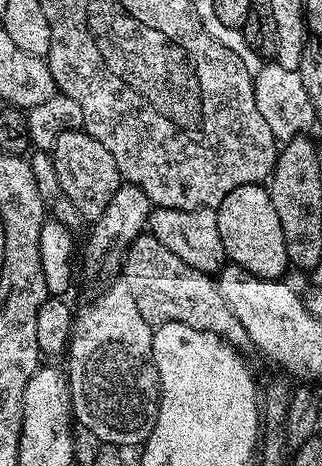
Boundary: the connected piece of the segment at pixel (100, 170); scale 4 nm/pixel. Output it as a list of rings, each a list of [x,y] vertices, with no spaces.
[[[83,130],[79,132],[67,132],[58,134],[58,142],[50,149],[50,155],[54,162],[56,177],[64,196],[74,206],[77,217],[95,222],[106,210],[110,198],[114,198],[114,190],[118,190],[122,183],[122,177],[118,166],[114,162],[114,154]]]

